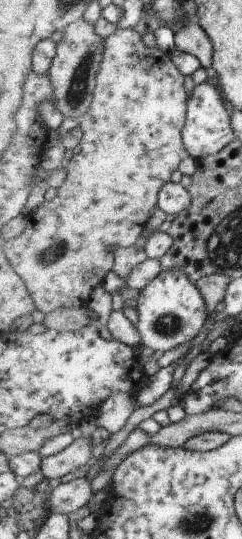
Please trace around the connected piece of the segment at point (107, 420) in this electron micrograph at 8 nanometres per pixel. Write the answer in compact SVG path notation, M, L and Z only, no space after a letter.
M128 393L109 398L99 410L98 426L105 428L110 434L122 431L136 410L134 406L135 401Z

